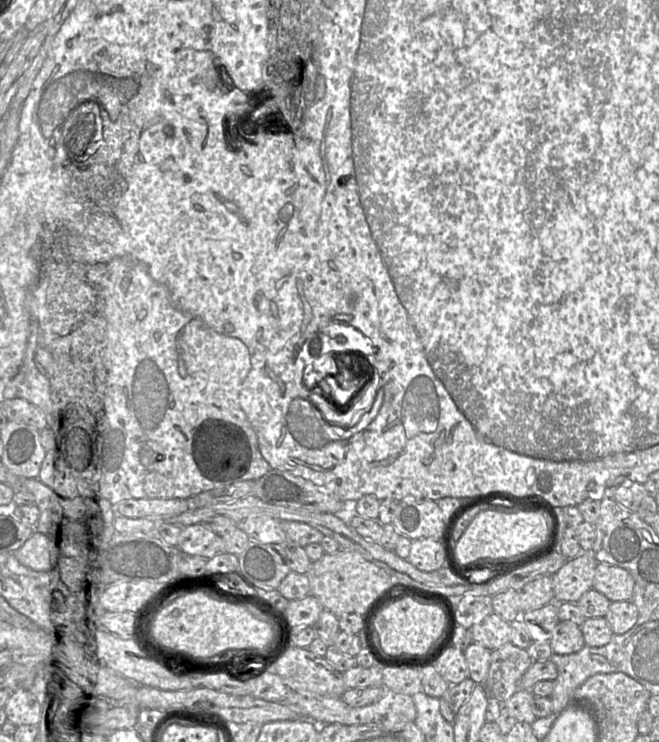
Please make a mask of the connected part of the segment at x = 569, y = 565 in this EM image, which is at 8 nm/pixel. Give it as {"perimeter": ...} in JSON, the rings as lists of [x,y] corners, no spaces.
{"perimeter":[[[593,550],[567,559],[552,576],[554,602],[577,602],[583,593],[592,589],[597,563]]]}

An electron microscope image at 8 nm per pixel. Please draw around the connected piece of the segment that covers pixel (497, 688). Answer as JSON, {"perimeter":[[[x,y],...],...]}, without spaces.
{"perimeter":[[[510,642],[492,650],[487,677],[482,683],[488,700],[506,702],[521,689],[523,676],[533,662],[526,649]]]}

